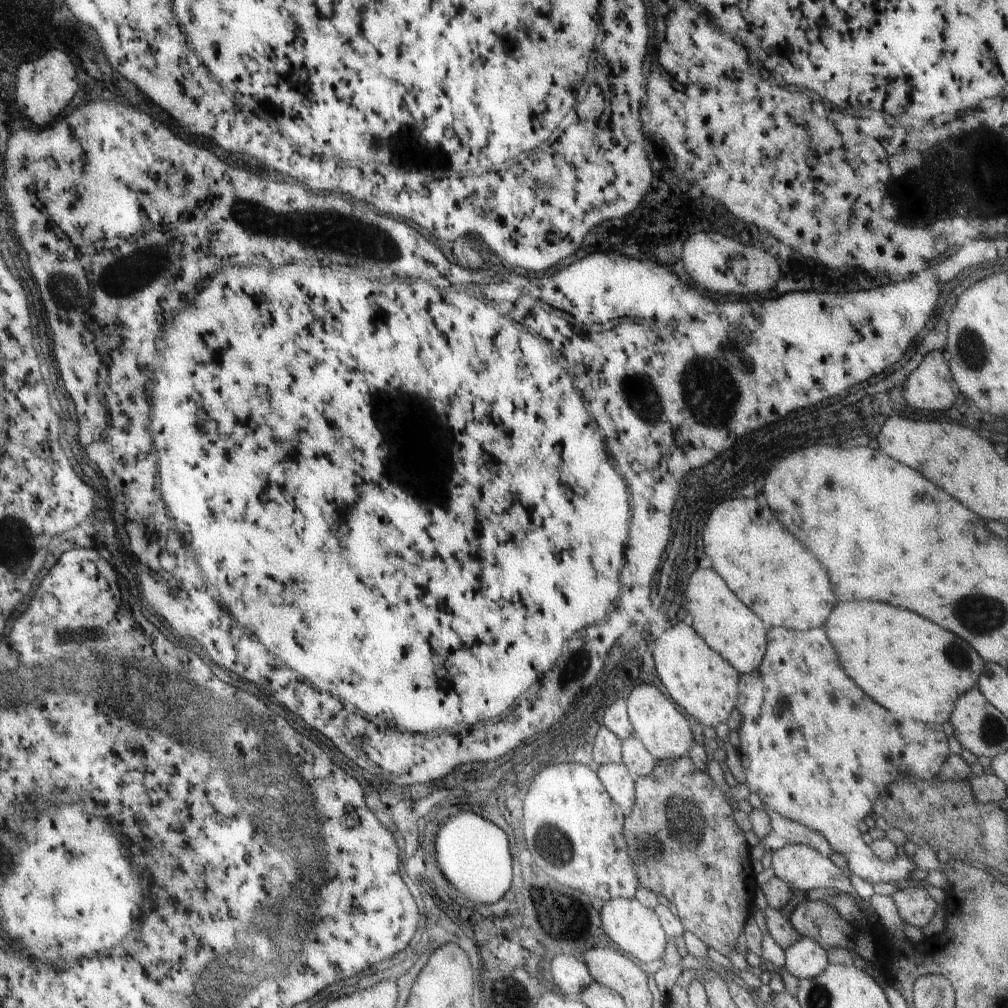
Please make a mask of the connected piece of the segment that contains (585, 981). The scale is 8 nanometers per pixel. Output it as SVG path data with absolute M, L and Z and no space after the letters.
M553 956L549 970L553 984L566 996L576 997L592 981L582 961L573 956Z

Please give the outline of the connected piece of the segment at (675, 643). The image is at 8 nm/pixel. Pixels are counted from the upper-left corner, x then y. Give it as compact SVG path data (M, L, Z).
M675 624L669 630L665 630L655 642L653 642L653 662L655 662L655 672L659 676L661 684L664 686L665 695L685 714L689 714L702 726L715 728L718 724L727 720L736 705L738 695L739 673L715 651L712 651L703 640L696 635L696 632L688 625Z

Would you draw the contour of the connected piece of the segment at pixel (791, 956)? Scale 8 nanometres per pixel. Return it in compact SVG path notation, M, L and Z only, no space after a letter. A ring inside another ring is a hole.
M800 936L797 942L783 949L782 966L798 979L810 979L827 968L825 952L814 940Z

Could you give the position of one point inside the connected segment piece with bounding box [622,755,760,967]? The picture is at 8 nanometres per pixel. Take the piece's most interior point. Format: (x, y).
(684, 845)

